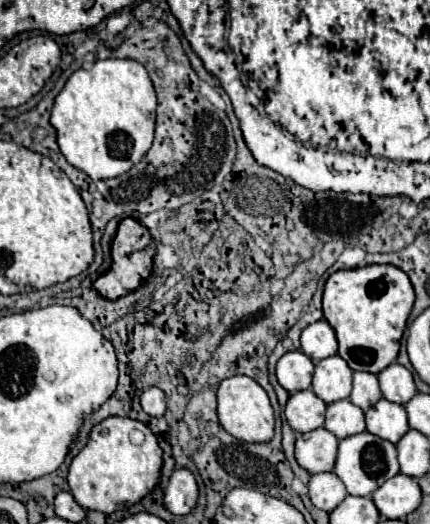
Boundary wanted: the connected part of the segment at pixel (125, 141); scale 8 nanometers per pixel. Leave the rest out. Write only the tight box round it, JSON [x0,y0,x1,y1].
[50,58,156,180]

